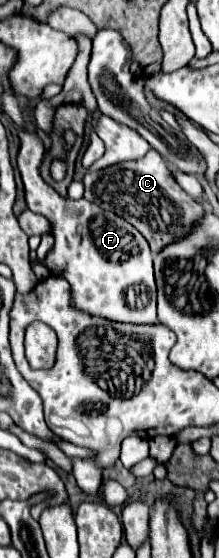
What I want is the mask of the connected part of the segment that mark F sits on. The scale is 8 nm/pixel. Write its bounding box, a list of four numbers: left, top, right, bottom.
[16,130,156,324]

